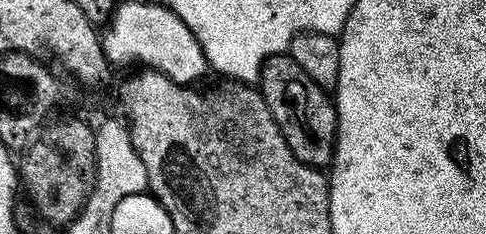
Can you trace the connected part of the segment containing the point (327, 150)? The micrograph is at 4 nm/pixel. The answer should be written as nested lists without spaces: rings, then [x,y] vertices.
[[[289,53],[273,54],[271,58],[267,58],[258,74],[256,86],[261,90],[268,104],[268,112],[272,112],[272,120],[276,120],[284,140],[288,140],[288,148],[292,148],[294,155],[309,166],[329,167],[334,161],[334,142],[338,138],[338,107],[327,90],[316,84],[316,80],[312,80],[312,76],[308,76],[308,72],[304,72],[304,68],[300,68],[300,64],[296,64],[296,60],[292,60]]]

